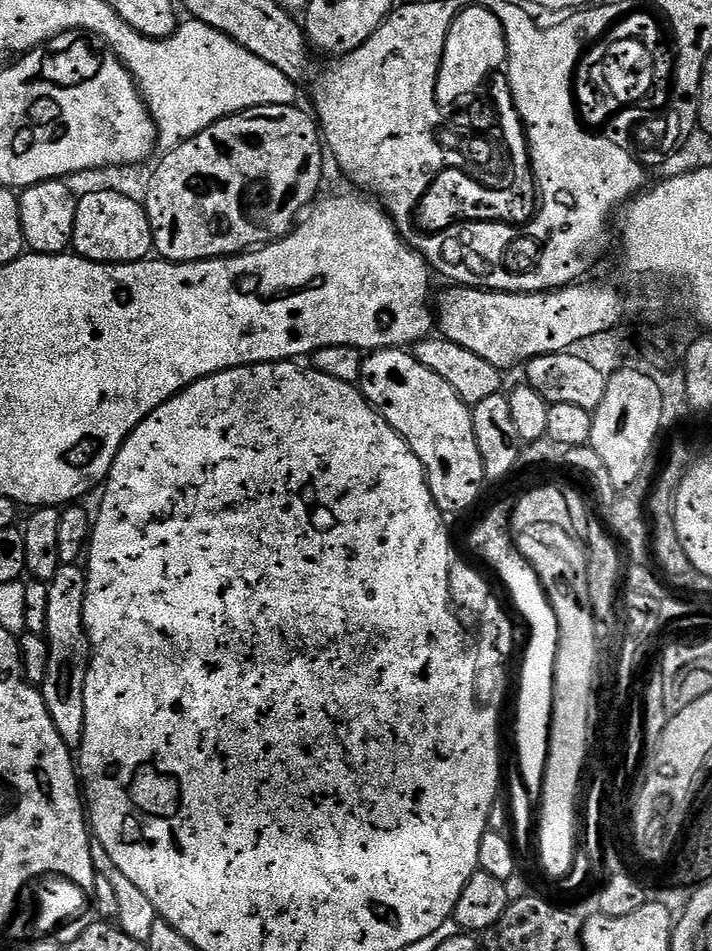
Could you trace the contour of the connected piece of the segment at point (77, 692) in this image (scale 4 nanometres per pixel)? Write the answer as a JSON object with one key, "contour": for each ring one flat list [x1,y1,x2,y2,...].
{"contour":[[61,564,60,569,46,582,48,588,46,607,46,641,48,661,42,695,46,710,54,722,54,730,70,750,79,749,84,737,86,722,86,674,92,657,88,641,88,628,84,624,84,603,88,589,88,573,80,564]]}

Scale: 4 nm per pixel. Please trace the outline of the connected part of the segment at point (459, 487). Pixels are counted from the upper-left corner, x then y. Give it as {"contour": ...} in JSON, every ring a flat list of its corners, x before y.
{"contour":[[402,348,369,351,364,358,358,387,372,409,386,418,386,422,390,422,390,426,404,439,406,446,410,446,418,462,422,462,430,494,441,512,451,514,466,511,486,487,482,454,478,452,478,442,474,438,471,407,465,404,464,399,449,384,442,382,442,378,438,378,434,370,426,370,426,366,422,366,422,362,418,362,411,351]]}

